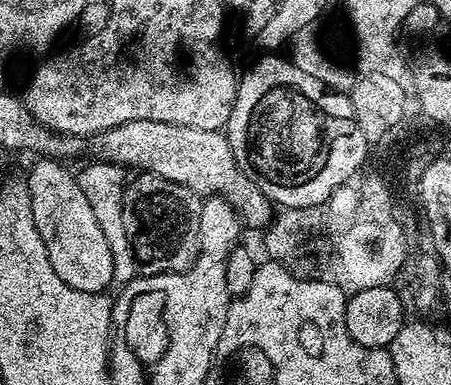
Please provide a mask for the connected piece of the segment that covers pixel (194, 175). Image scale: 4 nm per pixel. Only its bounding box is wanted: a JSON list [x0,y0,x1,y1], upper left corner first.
[90,121,272,228]

